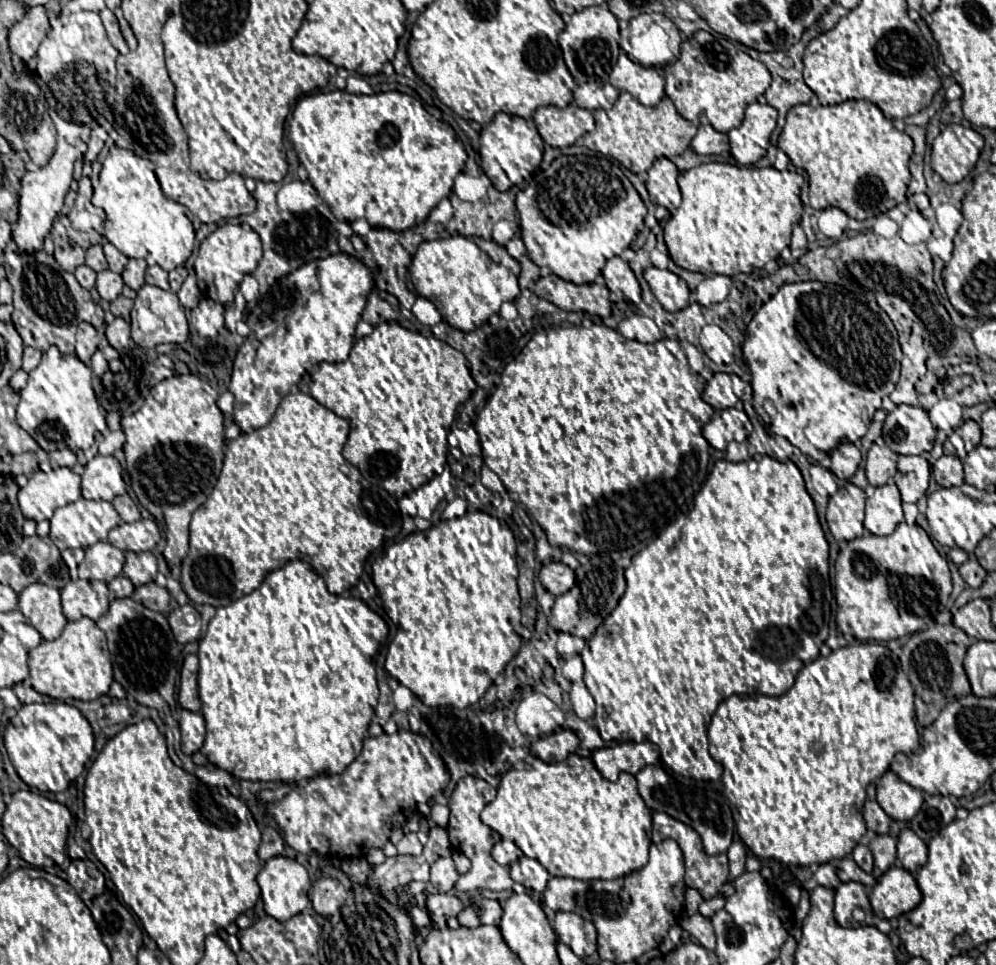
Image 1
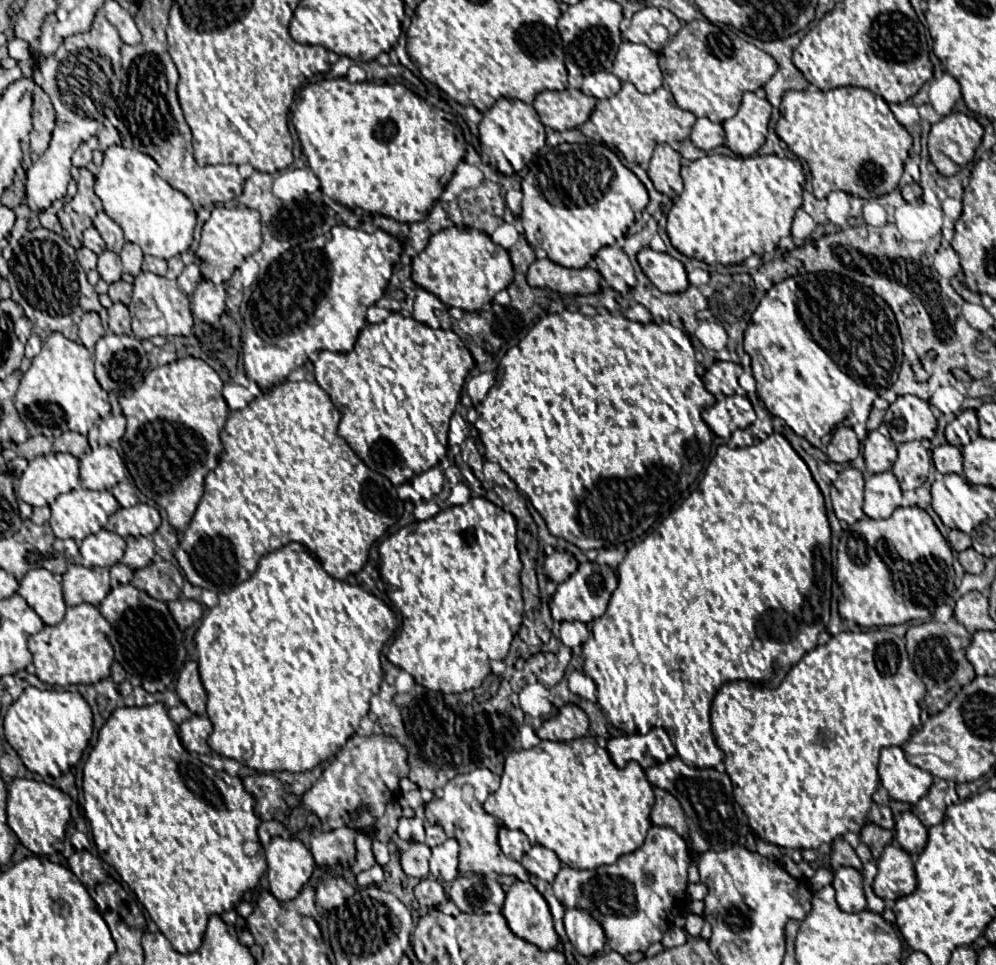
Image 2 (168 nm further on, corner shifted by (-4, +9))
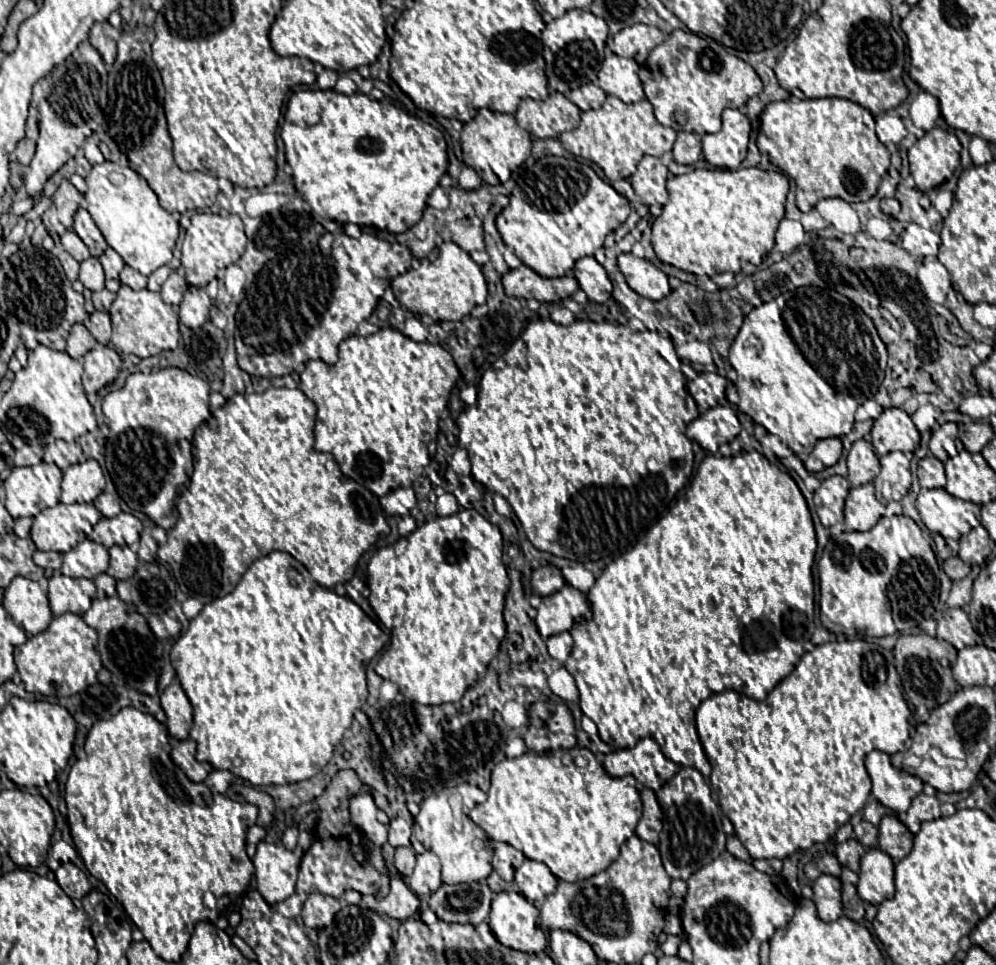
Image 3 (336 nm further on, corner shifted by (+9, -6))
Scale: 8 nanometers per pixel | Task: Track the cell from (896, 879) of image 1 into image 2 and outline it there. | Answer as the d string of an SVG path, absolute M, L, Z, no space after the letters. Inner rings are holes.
M889 844L879 862L877 876L873 880L873 892L883 898L895 902L899 896L907 896L915 890L915 870L911 856L897 844Z

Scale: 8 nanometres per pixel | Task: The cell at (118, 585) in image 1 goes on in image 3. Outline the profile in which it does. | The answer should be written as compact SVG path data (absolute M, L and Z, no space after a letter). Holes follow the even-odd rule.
M100 573L96 579L94 579L96 587L98 587L98 593L102 597L114 597L116 595L116 579L106 575L106 573Z

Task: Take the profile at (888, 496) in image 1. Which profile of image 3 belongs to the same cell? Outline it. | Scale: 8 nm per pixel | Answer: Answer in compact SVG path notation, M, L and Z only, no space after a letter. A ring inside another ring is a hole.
M872 483L856 487L848 493L844 507L846 527L852 531L870 531L880 517L884 517L884 505L876 499Z

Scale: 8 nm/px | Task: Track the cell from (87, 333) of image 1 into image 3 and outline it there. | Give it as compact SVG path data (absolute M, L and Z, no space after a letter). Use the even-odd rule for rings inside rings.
M74 325L70 329L70 337L68 337L68 347L66 347L66 353L72 357L72 359L80 359L84 357L92 347L96 345L96 339L88 333L88 329L84 325Z

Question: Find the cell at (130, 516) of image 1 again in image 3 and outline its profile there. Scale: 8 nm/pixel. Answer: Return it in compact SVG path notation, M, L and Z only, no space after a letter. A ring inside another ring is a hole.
M102 493L102 495L94 501L94 507L96 507L104 517L114 517L114 515L118 515L118 513L122 511L119 500L115 495L110 493Z

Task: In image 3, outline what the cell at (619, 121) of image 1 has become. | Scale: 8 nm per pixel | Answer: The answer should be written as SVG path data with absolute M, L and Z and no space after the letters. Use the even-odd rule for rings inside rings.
M608 95L606 103L600 109L582 113L580 127L564 132L560 136L560 141L575 157L590 159L596 165L600 165L608 181L616 181L628 179L636 171L636 165L644 155L662 157L666 151L672 151L676 143L676 131L656 121L652 105L646 99L626 105L618 97Z

